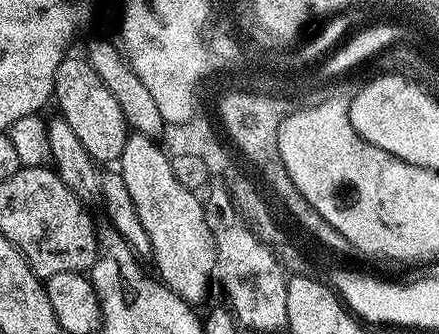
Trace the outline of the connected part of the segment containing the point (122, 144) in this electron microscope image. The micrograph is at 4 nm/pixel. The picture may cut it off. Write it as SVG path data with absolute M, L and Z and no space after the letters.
M66 56L58 64L58 72L54 76L54 102L60 105L59 117L74 128L78 140L82 140L82 148L90 152L97 164L104 162L119 163L122 148L126 148L126 140L130 133L128 121L122 116L122 108L118 108L118 100L114 100L110 88L98 80L98 72L90 68L87 57L72 58Z

